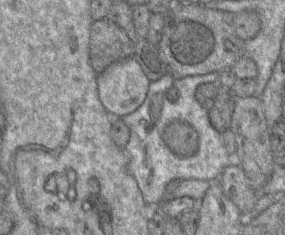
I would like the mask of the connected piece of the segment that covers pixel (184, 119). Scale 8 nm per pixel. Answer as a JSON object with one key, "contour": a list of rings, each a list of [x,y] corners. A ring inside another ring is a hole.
{"contour":[[[217,72],[203,75],[187,76],[174,79],[169,73],[156,81],[150,81],[148,93],[144,102],[134,112],[121,117],[130,130],[130,137],[123,148],[128,157],[128,171],[135,178],[145,203],[149,207],[157,207],[164,199],[183,196],[200,201],[210,186],[209,181],[218,180],[223,170],[235,162],[235,155],[231,155],[222,143],[222,136],[210,123],[208,110],[196,99],[196,89],[205,83],[218,83]],[[174,87],[178,92],[178,99],[170,101],[167,92]],[[171,180],[182,180],[173,194],[167,196],[166,185]]]}

